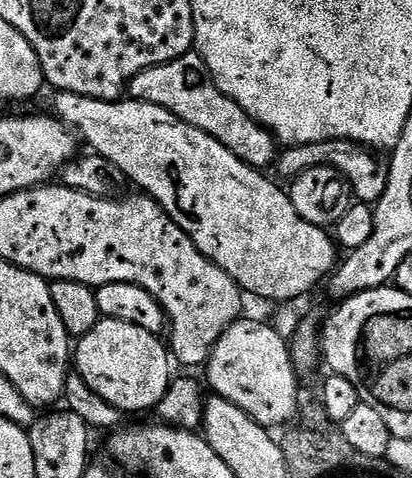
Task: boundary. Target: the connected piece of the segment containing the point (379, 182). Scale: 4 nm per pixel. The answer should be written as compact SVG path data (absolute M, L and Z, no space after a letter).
M317 140L317 144L301 144L300 146L286 147L276 157L273 163L273 170L280 174L280 176L278 175L280 179L287 178L286 180L293 180L297 176L309 172L309 168L329 168L331 166L337 172L341 172L341 176L347 181L347 185L351 187L351 193L355 202L374 204L381 200L381 196L385 192L385 184L387 183L388 163L384 159L382 162L379 158L382 157L378 153L372 152L359 142Z

